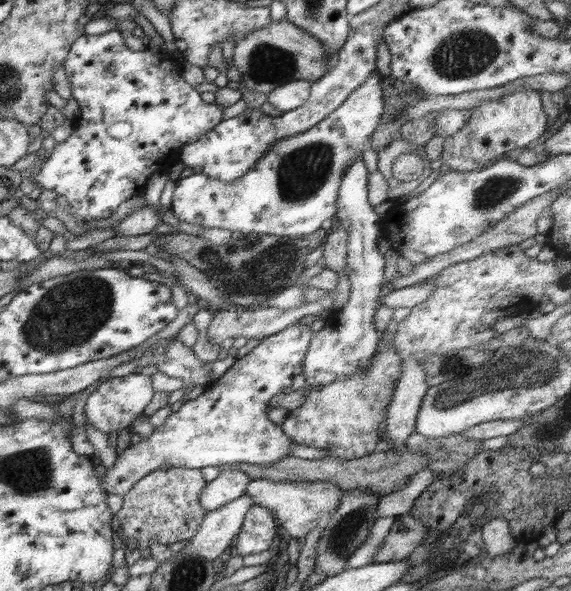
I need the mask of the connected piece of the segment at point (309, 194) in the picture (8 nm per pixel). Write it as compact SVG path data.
M378 69L348 95L328 118L306 132L273 144L244 176L225 183L193 173L175 181L171 210L181 222L241 235L300 238L316 233L324 220L335 219L342 177L376 132L384 110L383 78Z

